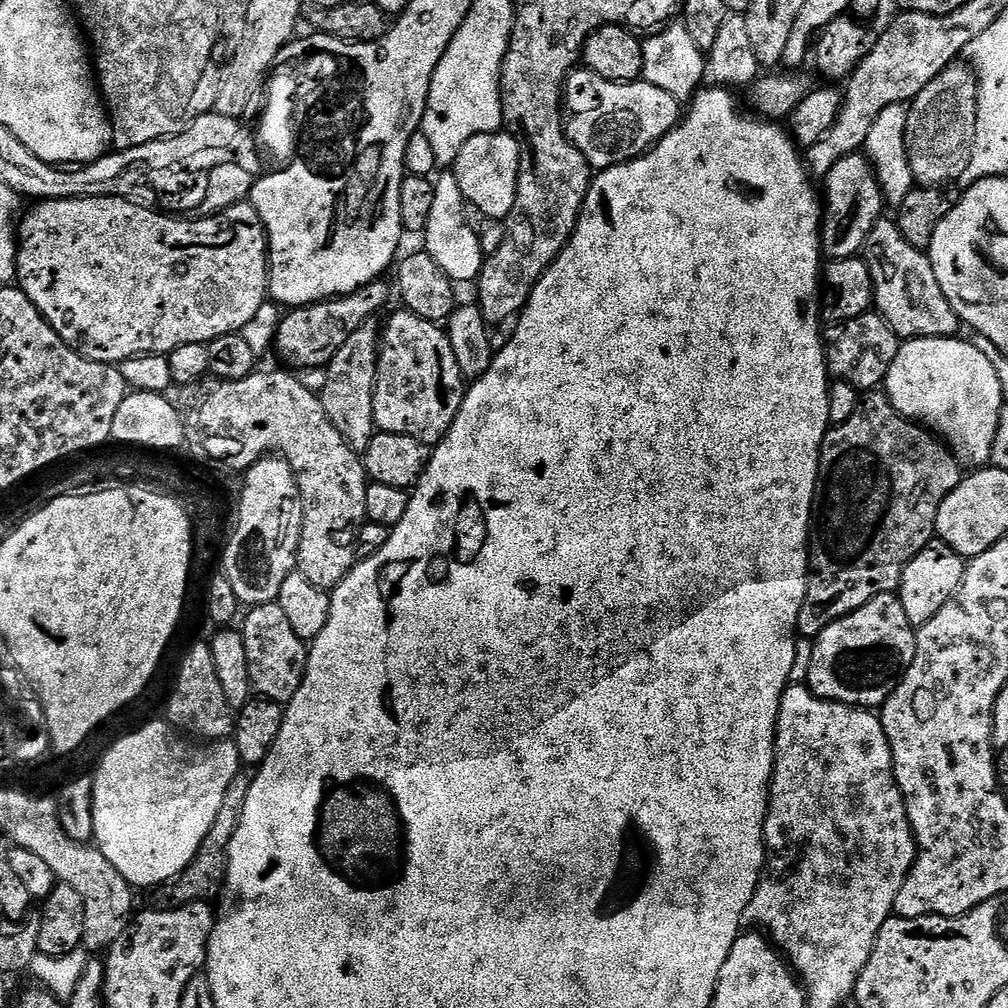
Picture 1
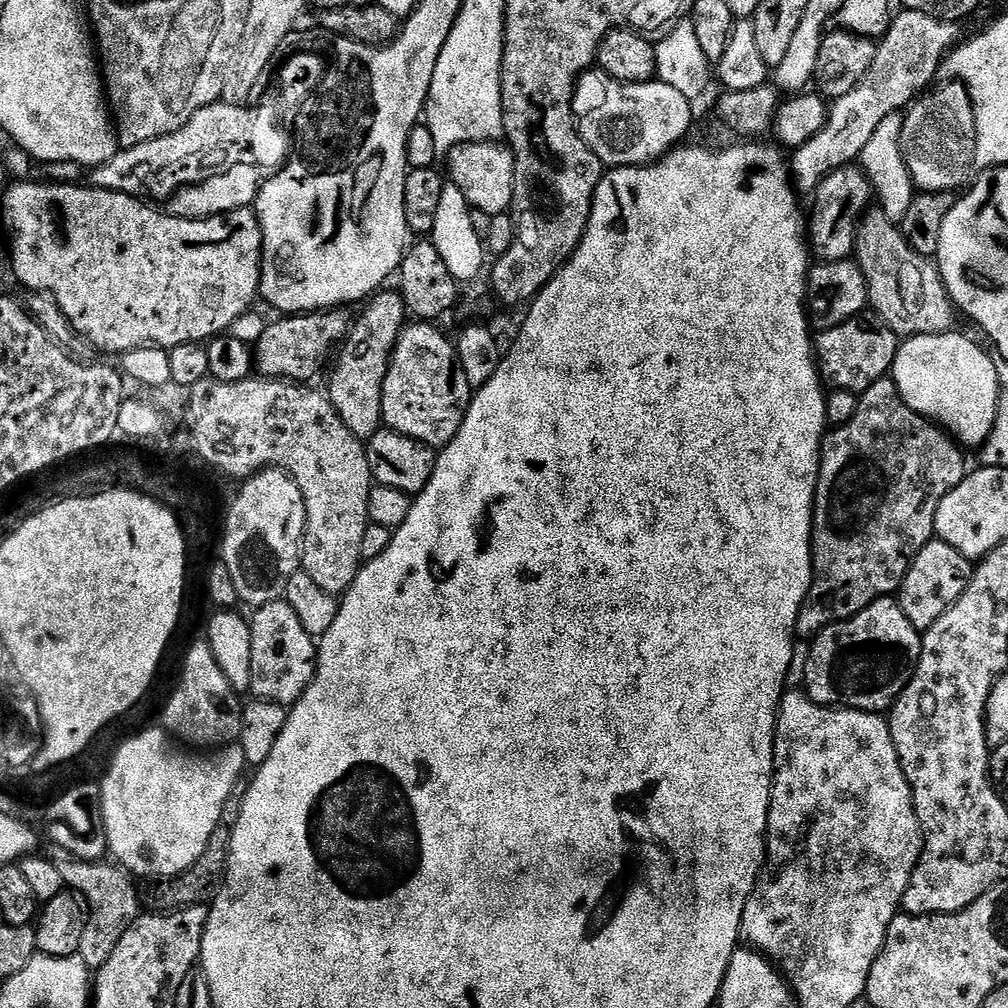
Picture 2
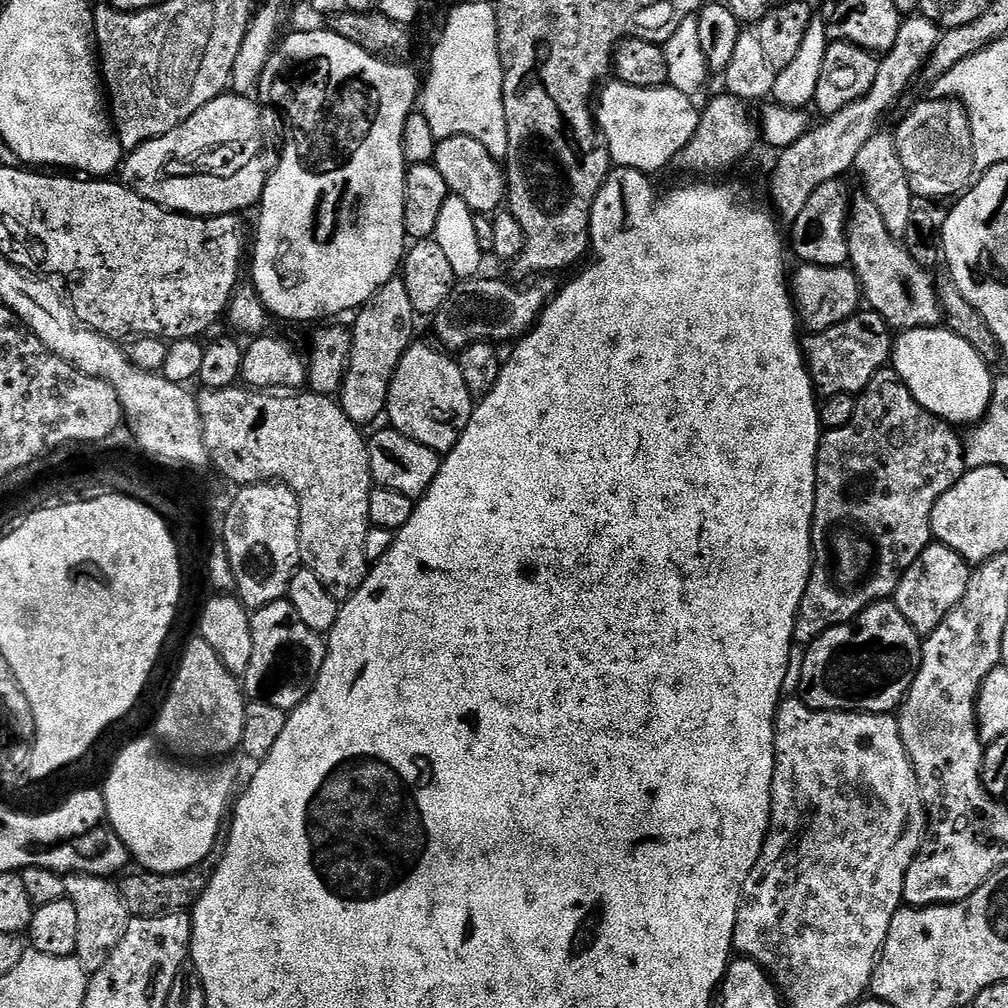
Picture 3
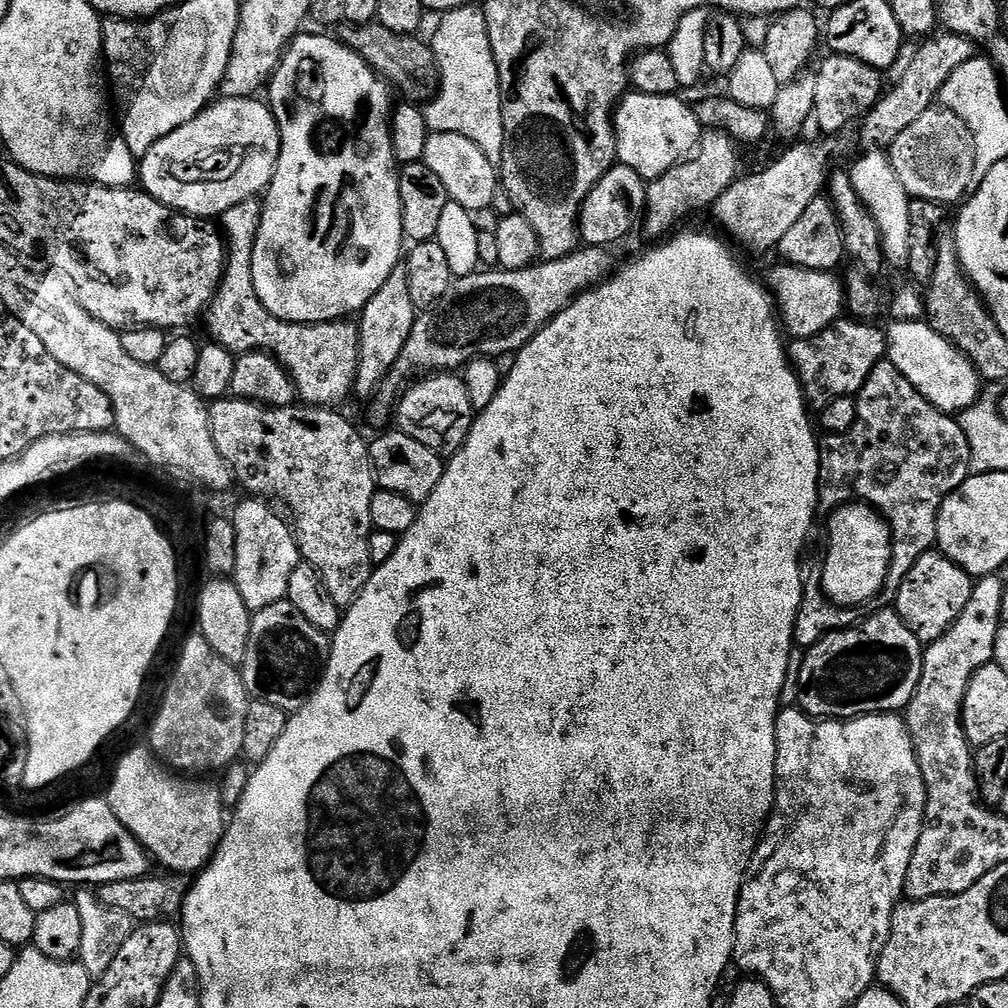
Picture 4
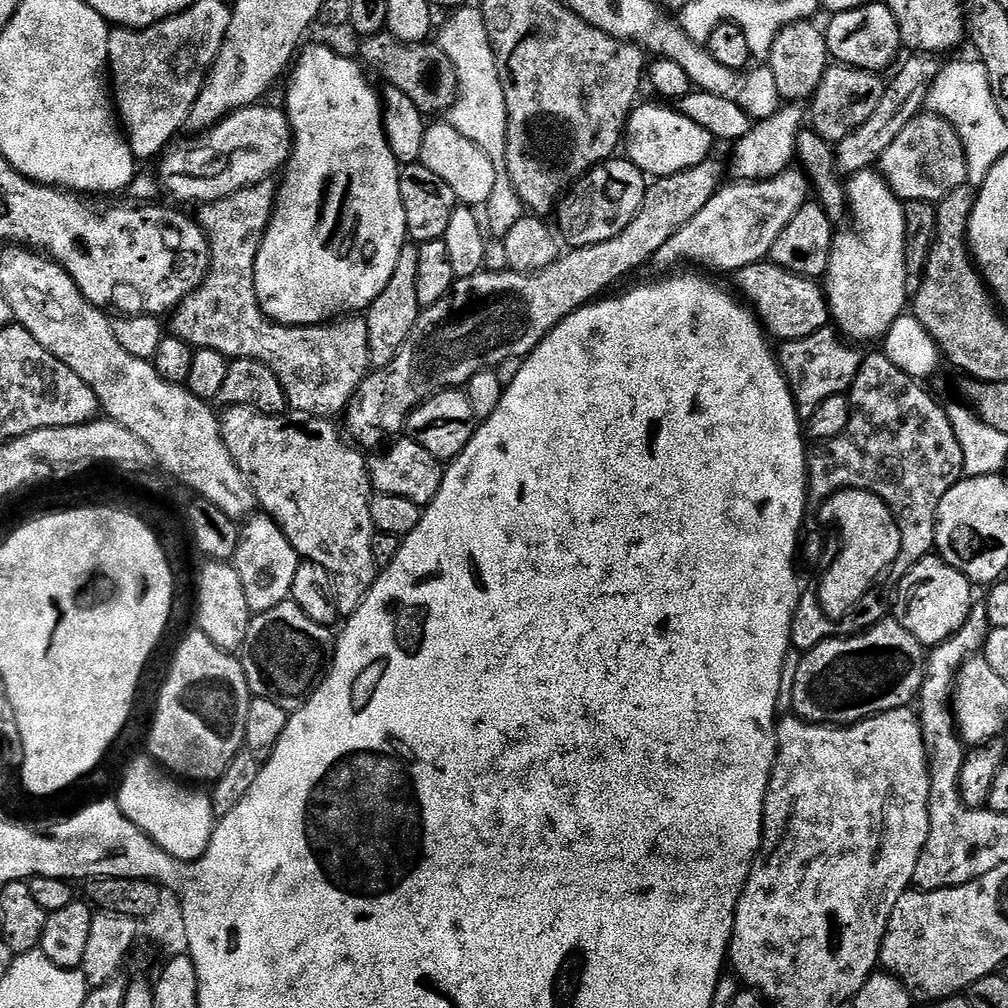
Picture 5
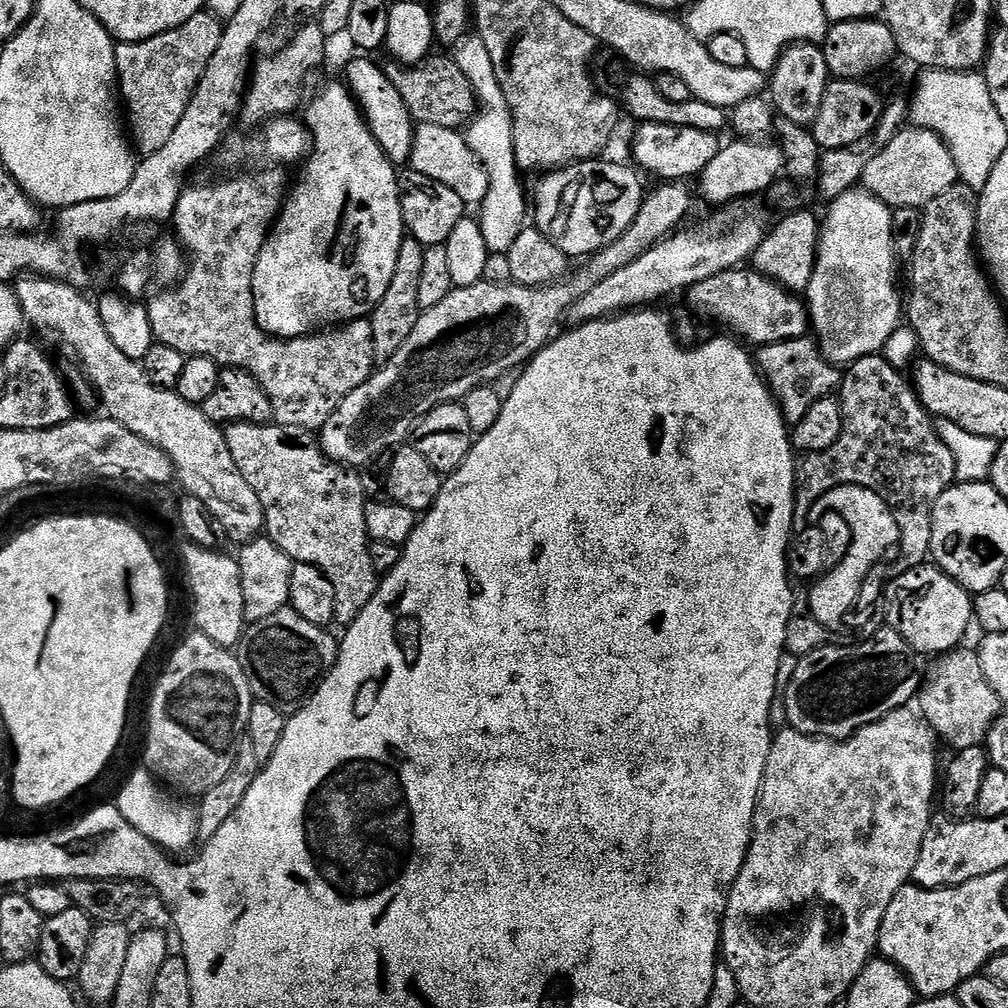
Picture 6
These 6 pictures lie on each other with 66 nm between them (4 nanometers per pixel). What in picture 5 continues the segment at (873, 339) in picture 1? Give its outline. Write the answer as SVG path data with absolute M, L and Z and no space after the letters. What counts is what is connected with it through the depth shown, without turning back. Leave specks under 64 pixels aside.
M829 326L806 338L785 340L779 345L778 359L784 371L792 397L801 413L811 414L826 398L842 396L852 391L852 383L865 358L863 351L853 346L835 327Z

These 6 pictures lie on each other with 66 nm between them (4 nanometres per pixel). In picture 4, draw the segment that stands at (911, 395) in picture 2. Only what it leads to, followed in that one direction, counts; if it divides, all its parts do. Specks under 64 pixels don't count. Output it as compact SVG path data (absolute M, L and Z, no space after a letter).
M918 319L897 320L889 325L886 328L886 358L902 370L906 382L910 382L926 402L945 414L959 414L981 395L982 381L976 367L945 336L935 332L931 324Z

